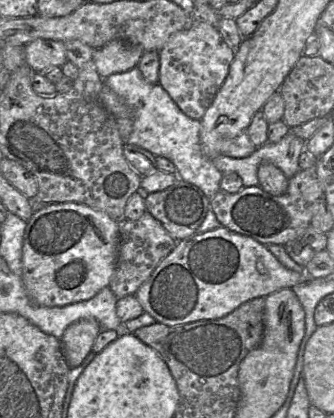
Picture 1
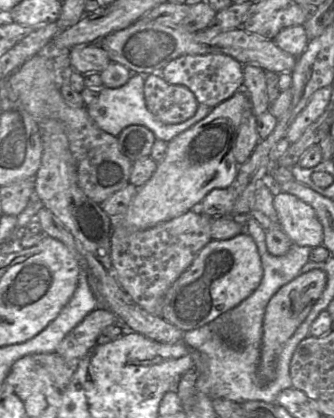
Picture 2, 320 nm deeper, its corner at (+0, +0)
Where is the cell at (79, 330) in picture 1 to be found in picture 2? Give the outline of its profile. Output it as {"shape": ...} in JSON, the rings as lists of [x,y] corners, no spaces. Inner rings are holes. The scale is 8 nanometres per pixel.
{"shape":[[[242,232],[227,240],[212,239],[167,290],[162,318],[183,332],[202,327],[250,296],[262,277],[258,249],[248,233]]]}

